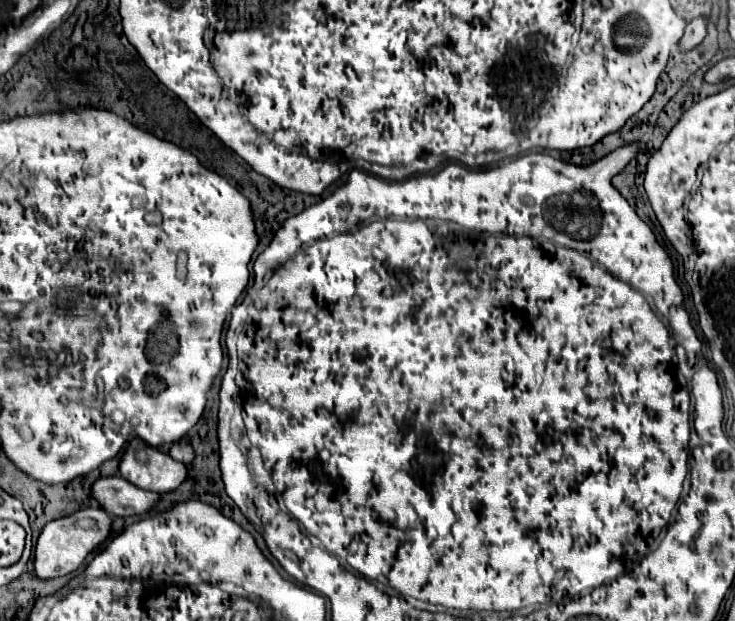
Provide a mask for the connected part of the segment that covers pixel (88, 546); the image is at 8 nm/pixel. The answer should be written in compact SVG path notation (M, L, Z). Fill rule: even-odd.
M99 505L79 509L73 515L47 523L37 539L35 575L41 579L53 579L53 577L61 577L77 571L83 565L85 557L111 535L111 525L113 525L111 515Z

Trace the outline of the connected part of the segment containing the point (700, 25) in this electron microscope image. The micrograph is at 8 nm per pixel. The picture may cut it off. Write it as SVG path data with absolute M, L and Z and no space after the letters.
M705 15L695 17L695 19L687 25L685 35L683 35L681 41L679 41L681 49L693 49L695 45L699 45L699 43L705 39L705 35L707 35L707 25L709 25L709 17L705 17Z

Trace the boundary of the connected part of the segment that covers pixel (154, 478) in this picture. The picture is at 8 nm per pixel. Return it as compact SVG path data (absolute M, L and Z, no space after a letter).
M133 439L127 445L119 469L121 477L145 491L155 493L173 491L187 479L187 467L183 463L139 439Z

